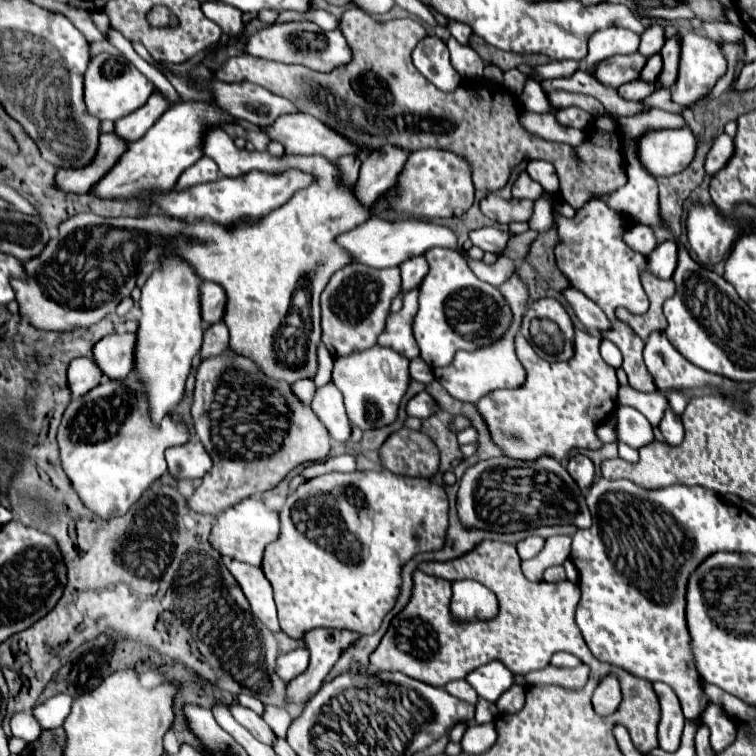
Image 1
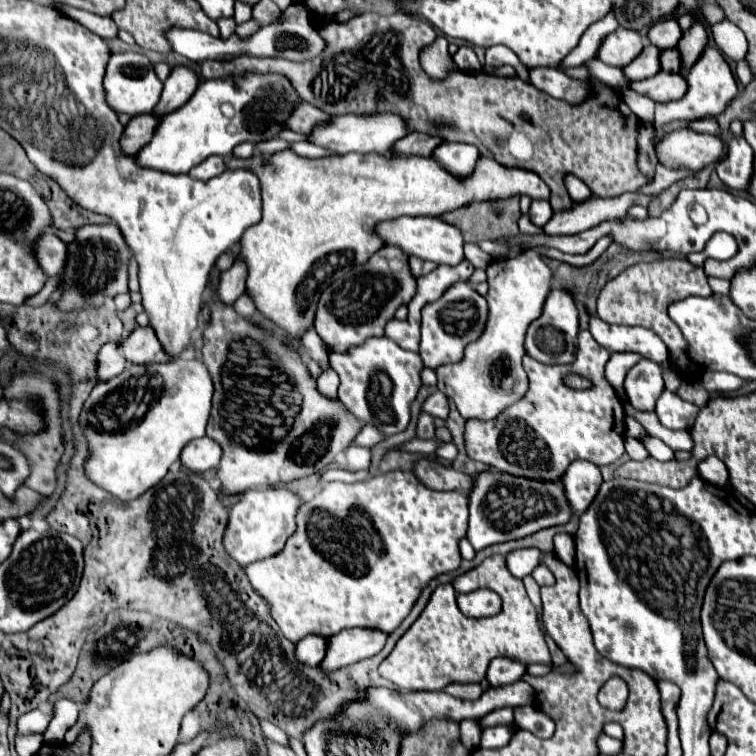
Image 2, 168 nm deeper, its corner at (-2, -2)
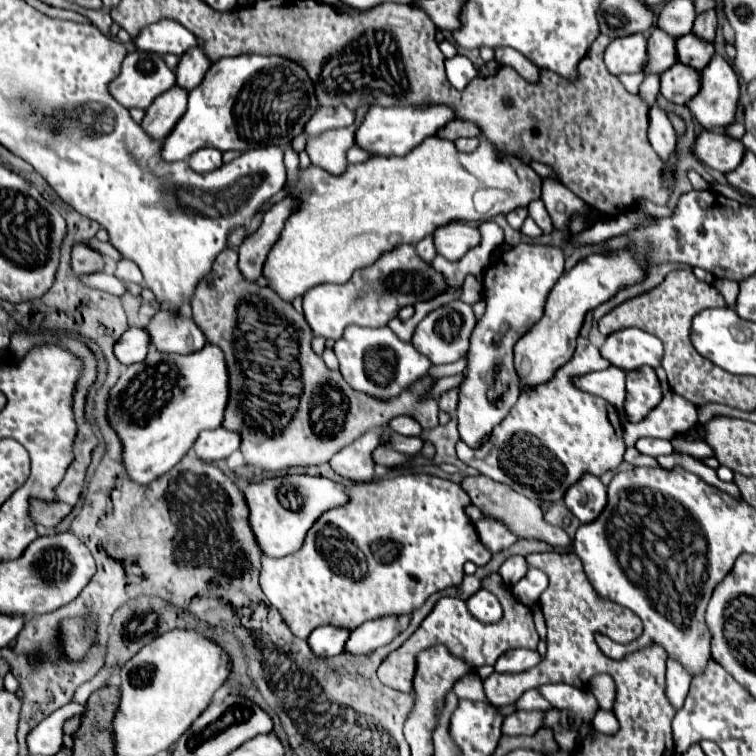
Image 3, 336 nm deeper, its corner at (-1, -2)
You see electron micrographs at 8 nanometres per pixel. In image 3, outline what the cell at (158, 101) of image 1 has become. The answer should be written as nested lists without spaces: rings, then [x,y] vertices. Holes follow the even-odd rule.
[[[197,46],[195,50],[189,50],[187,54],[181,56],[175,76],[177,76],[177,84],[179,88],[191,92],[195,86],[199,86],[199,82],[203,80],[205,72],[209,70],[211,62],[207,62],[207,56],[203,54],[203,48]]]

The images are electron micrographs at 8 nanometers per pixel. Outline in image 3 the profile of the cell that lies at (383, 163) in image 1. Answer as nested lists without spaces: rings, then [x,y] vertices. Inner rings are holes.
[[[451,120],[447,122],[447,126],[439,128],[437,138],[443,138],[443,140],[457,140],[461,136],[479,136],[479,130],[475,130],[475,126],[471,126],[471,122],[463,122],[463,120]]]

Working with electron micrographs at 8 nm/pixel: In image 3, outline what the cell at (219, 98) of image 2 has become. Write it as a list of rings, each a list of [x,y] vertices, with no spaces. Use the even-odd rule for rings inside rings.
[[[245,54],[239,58],[223,58],[215,62],[207,70],[203,82],[195,90],[191,90],[187,112],[175,124],[171,134],[163,140],[161,158],[165,162],[179,162],[179,160],[187,160],[193,152],[201,148],[217,148],[221,152],[225,150],[245,152],[255,146],[271,146],[271,144],[285,148],[297,134],[303,132],[303,126],[307,124],[307,118],[311,118],[315,108],[317,108],[317,98],[311,80],[307,78],[307,72],[299,64],[279,56],[265,58],[265,56]]]

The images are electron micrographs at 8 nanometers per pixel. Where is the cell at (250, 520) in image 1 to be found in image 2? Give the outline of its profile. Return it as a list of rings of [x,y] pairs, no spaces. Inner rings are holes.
[[[266,488],[244,492],[240,500],[230,508],[230,522],[224,534],[226,550],[242,566],[278,554],[284,548],[286,540],[296,530],[296,514],[300,504],[302,498],[288,488]]]

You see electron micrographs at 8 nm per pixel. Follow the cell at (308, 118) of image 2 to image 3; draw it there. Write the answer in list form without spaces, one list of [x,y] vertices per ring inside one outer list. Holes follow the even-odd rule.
[[[319,106],[317,112],[311,116],[311,120],[305,124],[305,134],[307,136],[317,136],[325,130],[351,126],[353,122],[355,122],[355,114],[351,110],[347,110],[345,106],[339,106],[339,108]]]

